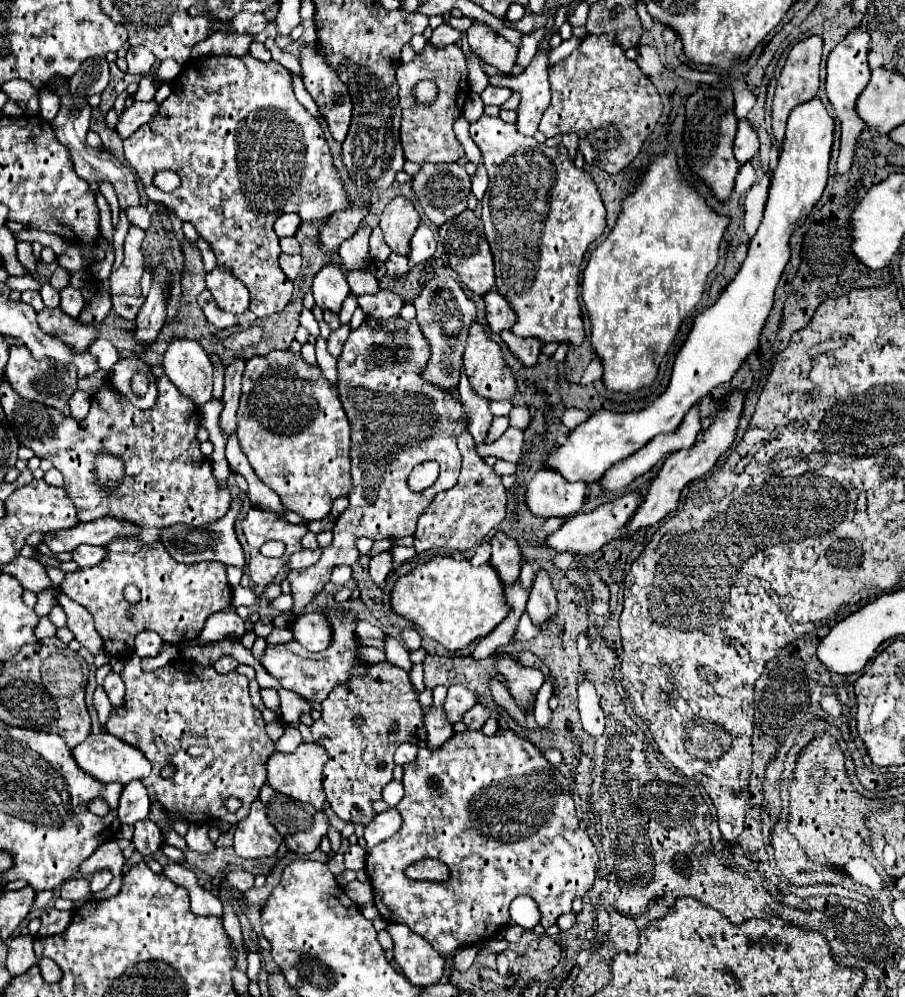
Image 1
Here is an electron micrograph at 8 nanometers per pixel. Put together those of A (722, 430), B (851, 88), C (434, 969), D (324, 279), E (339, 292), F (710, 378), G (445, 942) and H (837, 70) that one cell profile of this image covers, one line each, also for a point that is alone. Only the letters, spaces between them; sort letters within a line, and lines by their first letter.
A
B H
C
D E
F
G

